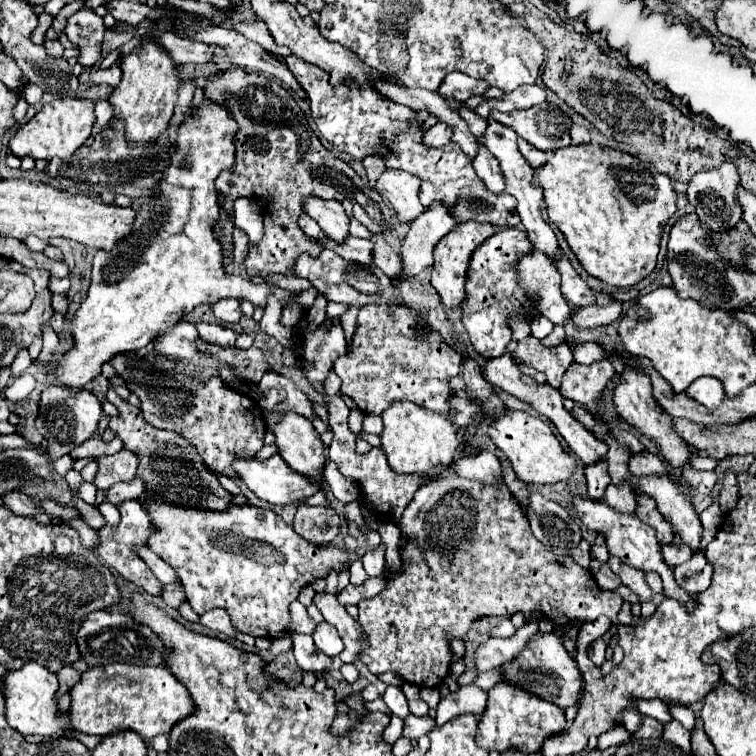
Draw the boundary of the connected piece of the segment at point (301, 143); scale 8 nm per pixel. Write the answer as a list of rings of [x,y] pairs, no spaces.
[[[230,68],[218,80],[210,82],[204,88],[204,94],[218,104],[228,104],[240,124],[240,132],[236,134],[236,168],[228,174],[226,182],[216,182],[216,188],[226,200],[246,196],[266,202],[264,240],[260,240],[260,244],[250,244],[250,254],[244,262],[250,278],[268,274],[294,276],[298,256],[310,254],[316,258],[324,250],[316,238],[306,236],[298,226],[298,216],[304,214],[304,202],[312,196],[338,202],[348,198],[350,202],[356,202],[358,194],[364,194],[364,206],[354,206],[356,218],[374,234],[382,234],[390,226],[392,214],[384,198],[364,184],[344,160],[320,144],[294,96],[280,82],[256,70]]]

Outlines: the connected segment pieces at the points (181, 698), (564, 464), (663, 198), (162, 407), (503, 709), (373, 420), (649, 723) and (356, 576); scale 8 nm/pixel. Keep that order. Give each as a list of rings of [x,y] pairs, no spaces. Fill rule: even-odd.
[[[106,664],[106,666],[94,666],[82,672],[80,682],[70,690],[70,710],[68,716],[72,720],[72,726],[84,734],[94,734],[94,736],[108,736],[118,730],[134,730],[138,732],[144,740],[150,740],[156,734],[168,734],[172,724],[176,724],[180,718],[192,714],[194,704],[184,688],[166,666],[130,666],[130,664]]]
[[[508,410],[502,416],[492,418],[488,422],[488,436],[492,438],[496,448],[500,448],[506,454],[516,476],[524,482],[554,484],[554,482],[566,480],[574,472],[574,458],[564,452],[552,428],[534,414],[520,412],[520,410]]]
[[[580,144],[556,150],[548,164],[534,170],[532,184],[542,188],[548,220],[554,222],[566,236],[570,250],[576,254],[588,274],[610,286],[634,286],[654,270],[662,226],[676,212],[676,192],[672,190],[666,174],[632,170],[622,166],[622,158],[610,156],[610,152],[602,146]]]
[[[136,352],[112,356],[110,364],[116,374],[124,378],[130,394],[140,398],[140,410],[148,424],[162,430],[182,432],[182,436],[200,448],[204,462],[218,474],[238,480],[236,470],[232,468],[234,460],[250,460],[264,446],[266,424],[258,402],[230,388],[218,374],[206,382],[200,382],[200,376],[190,376],[180,368],[170,374],[166,370],[158,370],[148,358],[138,356]]]
[[[500,682],[488,690],[488,708],[478,724],[476,744],[486,750],[498,752],[504,752],[510,746],[520,748],[522,752],[536,752],[542,748],[546,736],[550,736],[552,732],[562,732],[564,728],[566,716],[560,706],[540,700],[538,696],[532,696],[524,688],[518,688],[516,684]]]
[[[364,416],[364,430],[366,430],[366,432],[370,432],[370,434],[380,436],[380,434],[382,434],[382,430],[384,430],[382,418],[380,418],[380,416]]]
[[[644,716],[640,728],[633,733],[633,739],[660,738],[662,736],[662,722]]]
[[[360,559],[352,562],[349,572],[350,583],[354,585],[360,585],[368,578]]]

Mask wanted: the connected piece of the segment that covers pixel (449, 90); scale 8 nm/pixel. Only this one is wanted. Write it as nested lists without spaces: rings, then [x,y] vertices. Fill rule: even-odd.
[[[452,72],[444,78],[438,94],[444,98],[456,98],[466,102],[470,96],[476,96],[476,94],[482,96],[486,90],[488,90],[488,84],[484,84],[484,80],[474,80],[462,72]]]

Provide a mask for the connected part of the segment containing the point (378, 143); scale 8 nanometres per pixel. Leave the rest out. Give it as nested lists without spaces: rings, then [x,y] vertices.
[[[288,56],[284,58],[286,66],[292,70],[292,74],[296,76],[296,80],[302,84],[302,88],[308,94],[310,100],[310,110],[312,110],[312,118],[320,130],[320,134],[338,150],[344,150],[348,154],[352,154],[356,160],[362,160],[370,154],[382,154],[386,160],[386,168],[396,168],[396,170],[406,170],[410,174],[416,174],[422,178],[422,186],[420,186],[420,202],[422,206],[430,206],[434,200],[448,200],[448,204],[452,204],[452,214],[456,216],[456,222],[490,222],[494,226],[520,226],[520,216],[516,212],[516,198],[502,192],[502,194],[494,194],[490,192],[484,182],[476,176],[474,168],[472,168],[472,160],[462,152],[462,148],[452,142],[446,144],[444,148],[424,148],[422,144],[422,136],[424,132],[420,132],[418,126],[420,122],[414,122],[414,112],[408,106],[402,104],[394,104],[392,100],[382,100],[378,98],[376,92],[372,92],[372,88],[364,88],[364,92],[356,92],[356,96],[352,96],[352,100],[340,100],[336,98],[336,94],[332,92],[332,86],[328,84],[328,74],[322,68],[316,68],[314,64],[308,64],[304,60],[300,60],[298,56]]]

